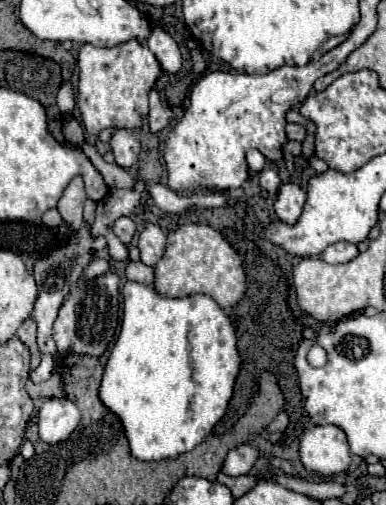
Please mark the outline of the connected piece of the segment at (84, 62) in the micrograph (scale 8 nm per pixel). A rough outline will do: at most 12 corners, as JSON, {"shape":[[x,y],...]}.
{"shape":[[132,39],[80,47],[86,133],[114,129],[112,153],[136,165],[148,91],[162,67]]}

